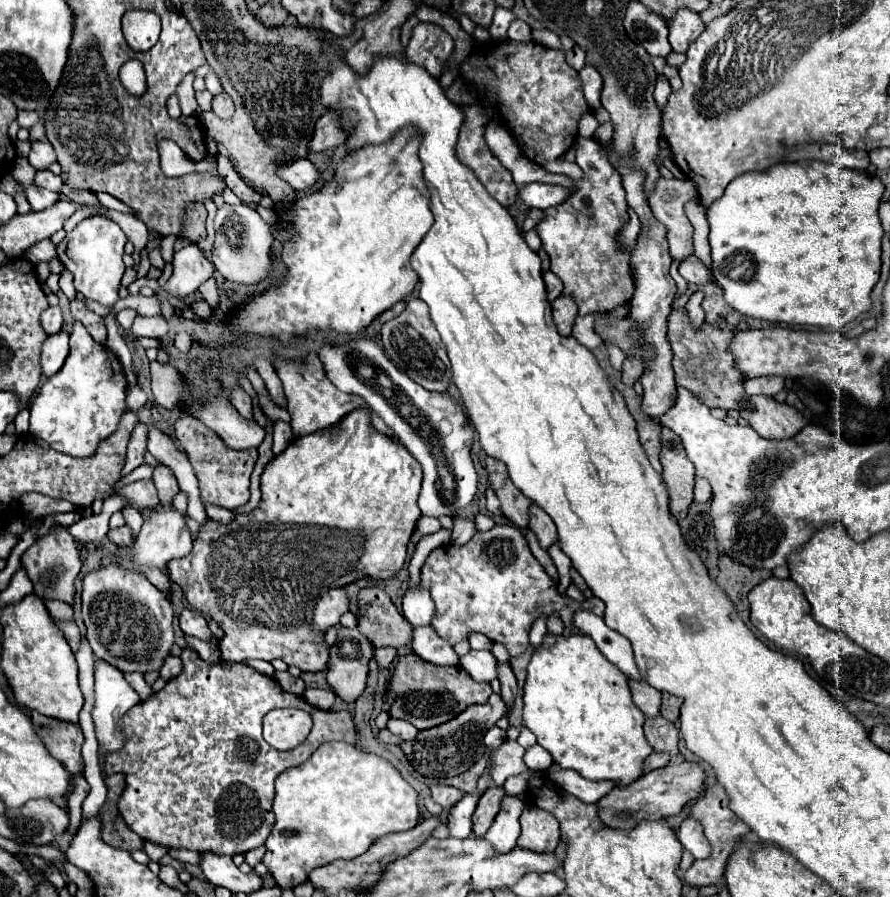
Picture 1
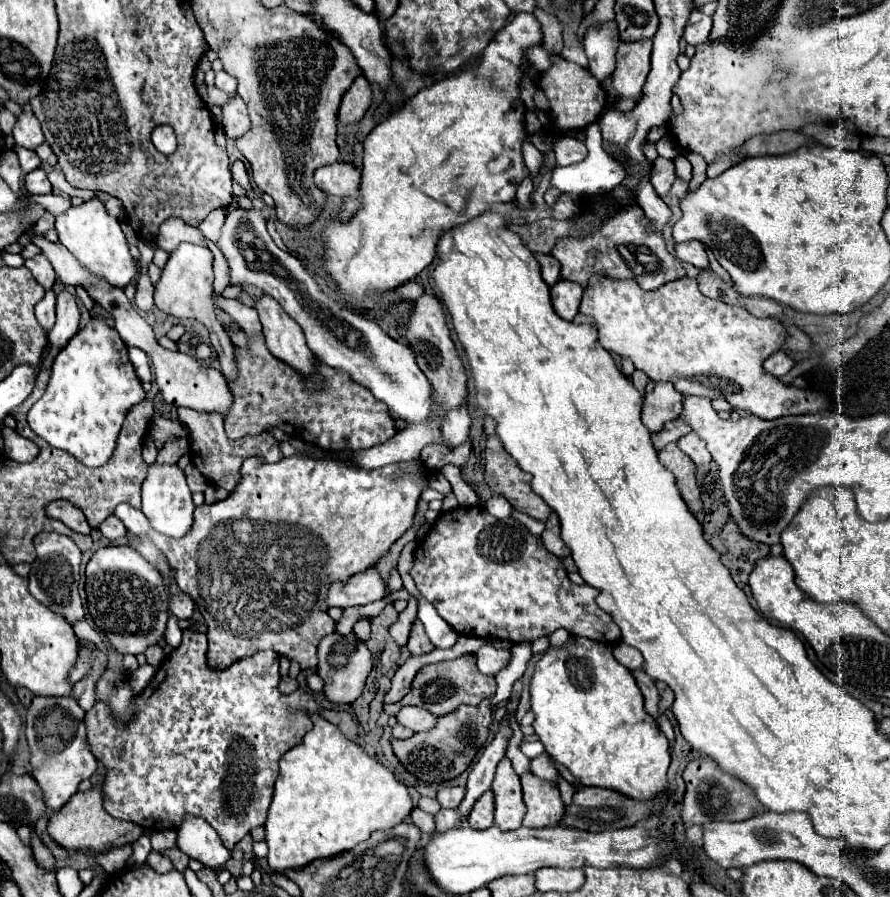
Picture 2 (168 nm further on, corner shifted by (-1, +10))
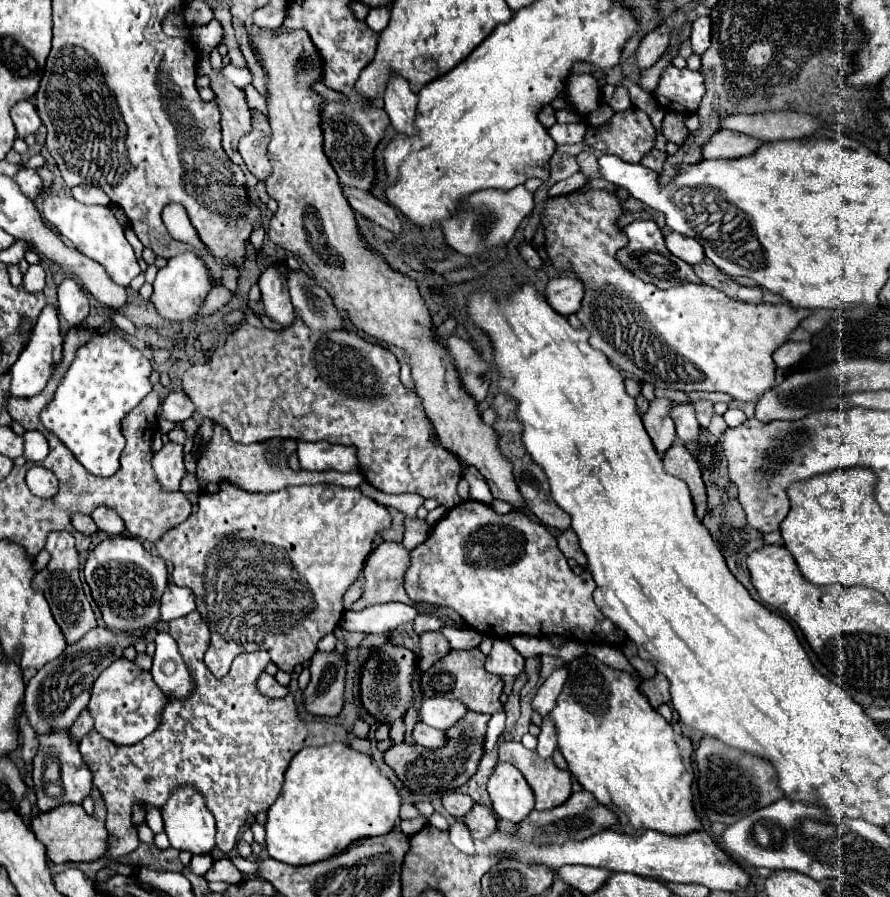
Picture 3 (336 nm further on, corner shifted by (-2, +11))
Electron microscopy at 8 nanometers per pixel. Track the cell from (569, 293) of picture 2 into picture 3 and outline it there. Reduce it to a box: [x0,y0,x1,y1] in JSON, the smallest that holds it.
[543,276,583,316]

